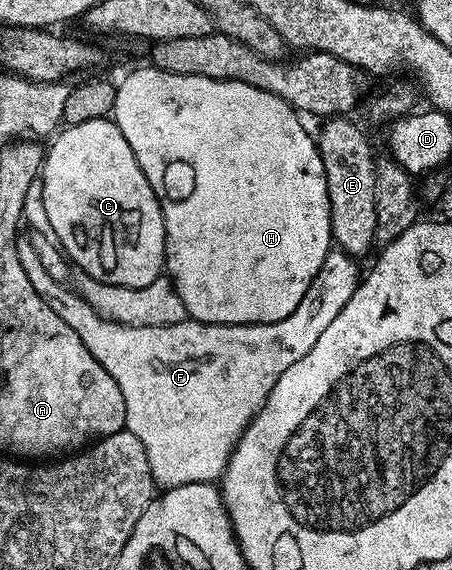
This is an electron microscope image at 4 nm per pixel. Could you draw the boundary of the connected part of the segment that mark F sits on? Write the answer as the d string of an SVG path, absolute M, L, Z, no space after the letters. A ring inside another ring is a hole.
M33 242L19 243L18 253L24 274L28 274L28 282L32 282L32 290L43 296L48 306L52 306L52 310L56 310L56 314L60 314L60 318L64 318L64 322L80 334L80 342L88 346L92 358L96 358L96 362L112 374L116 386L120 386L126 411L125 431L140 438L144 454L148 454L152 478L162 490L221 481L234 447L254 415L264 406L268 394L272 394L272 386L276 386L280 374L284 374L288 366L300 362L300 358L316 346L316 338L320 338L320 334L324 334L325 328L332 323L332 318L348 306L348 298L352 298L358 289L360 279L359 261L334 246L324 258L324 266L320 266L316 278L312 278L312 286L308 286L300 306L296 306L288 318L275 324L201 324L199 320L187 318L168 326L124 326L105 320L92 310L85 298L49 276Z

